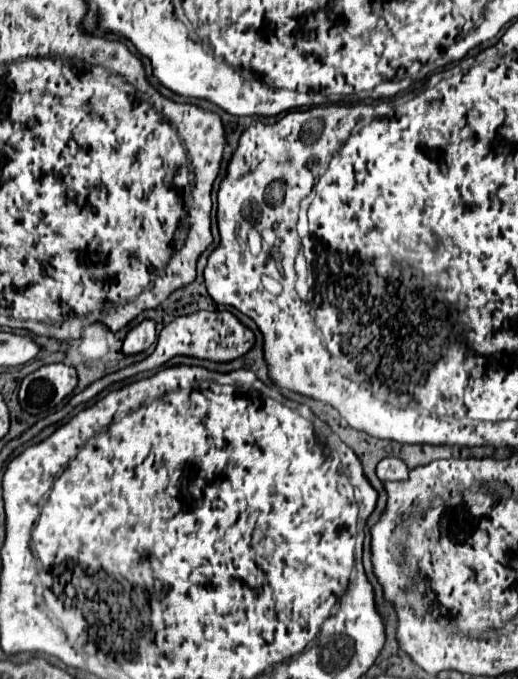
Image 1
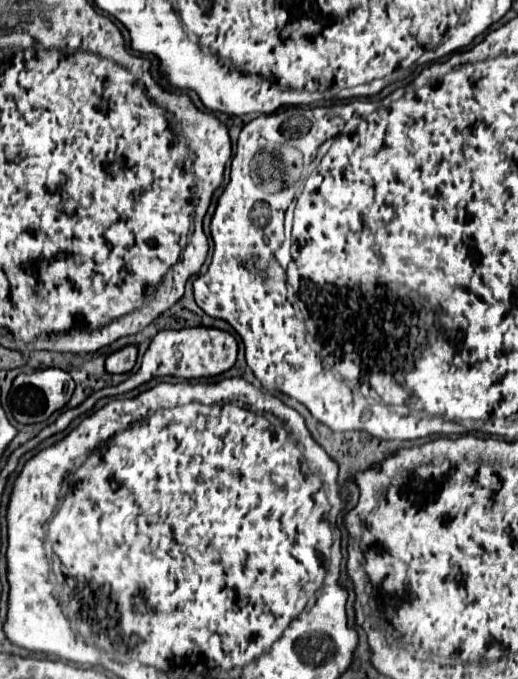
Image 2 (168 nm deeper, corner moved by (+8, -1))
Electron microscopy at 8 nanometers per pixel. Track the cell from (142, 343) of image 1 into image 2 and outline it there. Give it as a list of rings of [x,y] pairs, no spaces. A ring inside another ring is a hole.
[[[127,344],[121,350],[109,354],[107,358],[107,372],[121,374],[121,372],[131,372],[137,360],[137,344]]]

